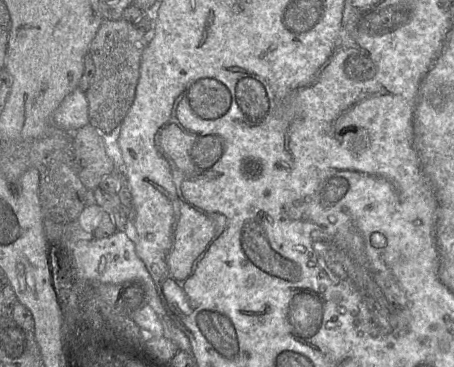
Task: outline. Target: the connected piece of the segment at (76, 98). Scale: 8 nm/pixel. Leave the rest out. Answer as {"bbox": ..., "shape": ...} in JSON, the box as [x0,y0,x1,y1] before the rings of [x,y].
{"bbox":[52,88,88,132],"shape":[[[76,88],[68,94],[53,113],[52,123],[69,132],[88,124],[88,101],[85,92]]]}

